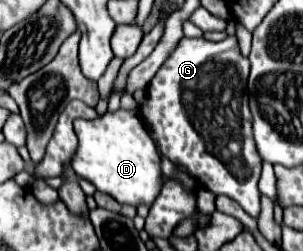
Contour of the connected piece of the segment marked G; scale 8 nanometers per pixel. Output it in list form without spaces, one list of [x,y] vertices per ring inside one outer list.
[[[182,37],[174,51],[166,57],[148,87],[148,105],[144,109],[144,121],[154,131],[162,153],[176,165],[188,167],[192,177],[216,195],[228,195],[240,203],[240,207],[258,217],[260,213],[260,191],[258,179],[262,169],[262,159],[258,155],[254,135],[252,135],[252,113],[248,109],[246,81],[250,63],[242,57],[236,37],[226,37],[224,41],[188,39]]]

